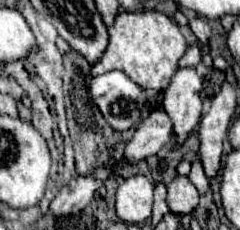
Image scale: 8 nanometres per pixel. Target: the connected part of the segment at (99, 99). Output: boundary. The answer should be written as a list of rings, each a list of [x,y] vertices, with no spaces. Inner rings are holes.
[[[108,71],[90,81],[90,95],[104,119],[116,131],[134,127],[142,117],[148,93],[136,85],[124,71]]]

